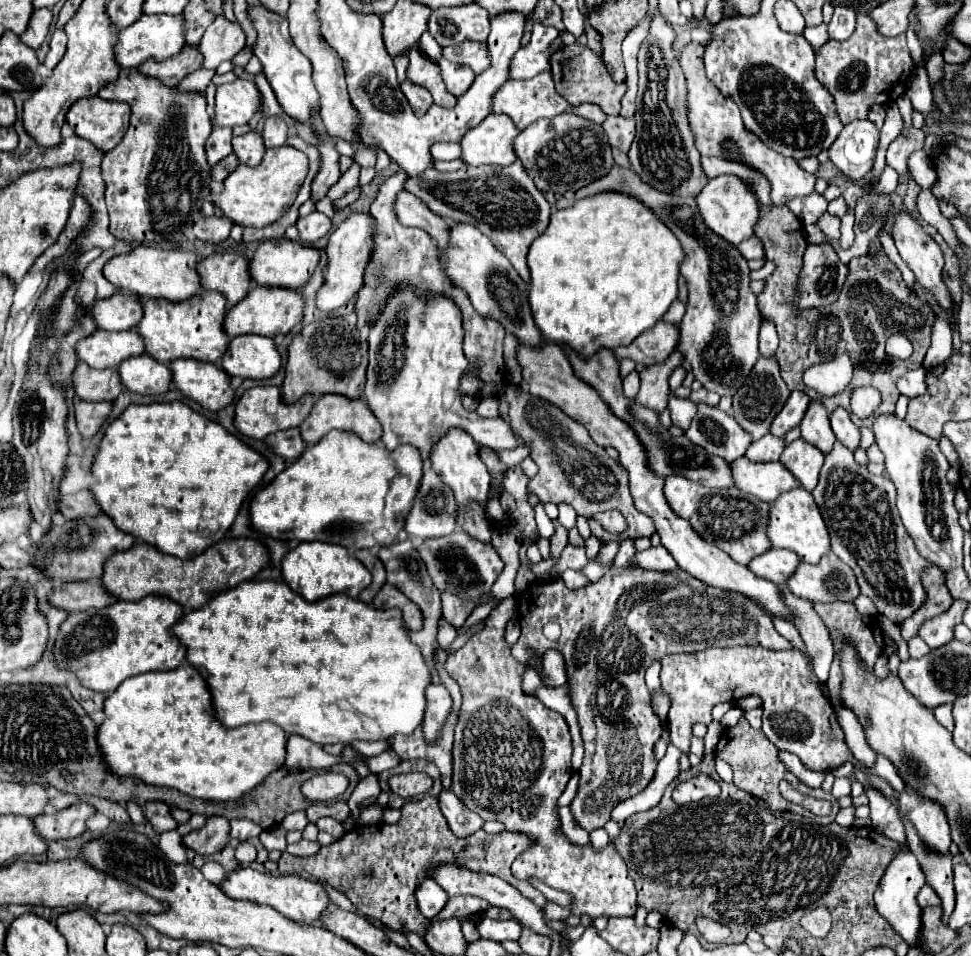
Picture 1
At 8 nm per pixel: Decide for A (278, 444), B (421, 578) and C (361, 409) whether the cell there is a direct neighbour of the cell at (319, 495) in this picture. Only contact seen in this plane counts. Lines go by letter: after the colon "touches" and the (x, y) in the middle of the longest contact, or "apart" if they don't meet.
A: touches (299, 455)
B: touches (385, 546)
C: touches (347, 432)

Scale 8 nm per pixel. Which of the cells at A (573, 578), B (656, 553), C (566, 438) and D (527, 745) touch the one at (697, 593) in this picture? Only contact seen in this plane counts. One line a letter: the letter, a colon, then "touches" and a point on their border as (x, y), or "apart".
A: touches (571, 587)
B: touches (649, 569)
C: touches (628, 538)
D: touches (516, 658)

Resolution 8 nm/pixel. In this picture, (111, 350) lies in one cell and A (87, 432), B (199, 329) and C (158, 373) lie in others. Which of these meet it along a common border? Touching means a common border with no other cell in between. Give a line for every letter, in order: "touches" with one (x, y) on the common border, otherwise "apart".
A: apart
B: touches (142, 337)
C: touches (129, 357)

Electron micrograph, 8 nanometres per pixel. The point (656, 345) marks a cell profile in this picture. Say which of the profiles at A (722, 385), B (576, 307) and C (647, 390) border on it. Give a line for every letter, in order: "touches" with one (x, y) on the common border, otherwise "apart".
A: touches (678, 337)
B: touches (637, 336)
C: touches (661, 362)

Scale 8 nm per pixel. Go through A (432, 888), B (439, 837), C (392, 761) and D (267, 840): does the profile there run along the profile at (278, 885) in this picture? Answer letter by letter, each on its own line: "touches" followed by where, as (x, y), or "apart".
A: apart
B: touches (302, 876)
C: apart
D: apart

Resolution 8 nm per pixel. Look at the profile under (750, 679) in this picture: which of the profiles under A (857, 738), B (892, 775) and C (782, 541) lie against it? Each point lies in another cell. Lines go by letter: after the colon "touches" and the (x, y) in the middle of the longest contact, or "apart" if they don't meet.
A: touches (846, 741)
B: touches (885, 780)
C: apart

